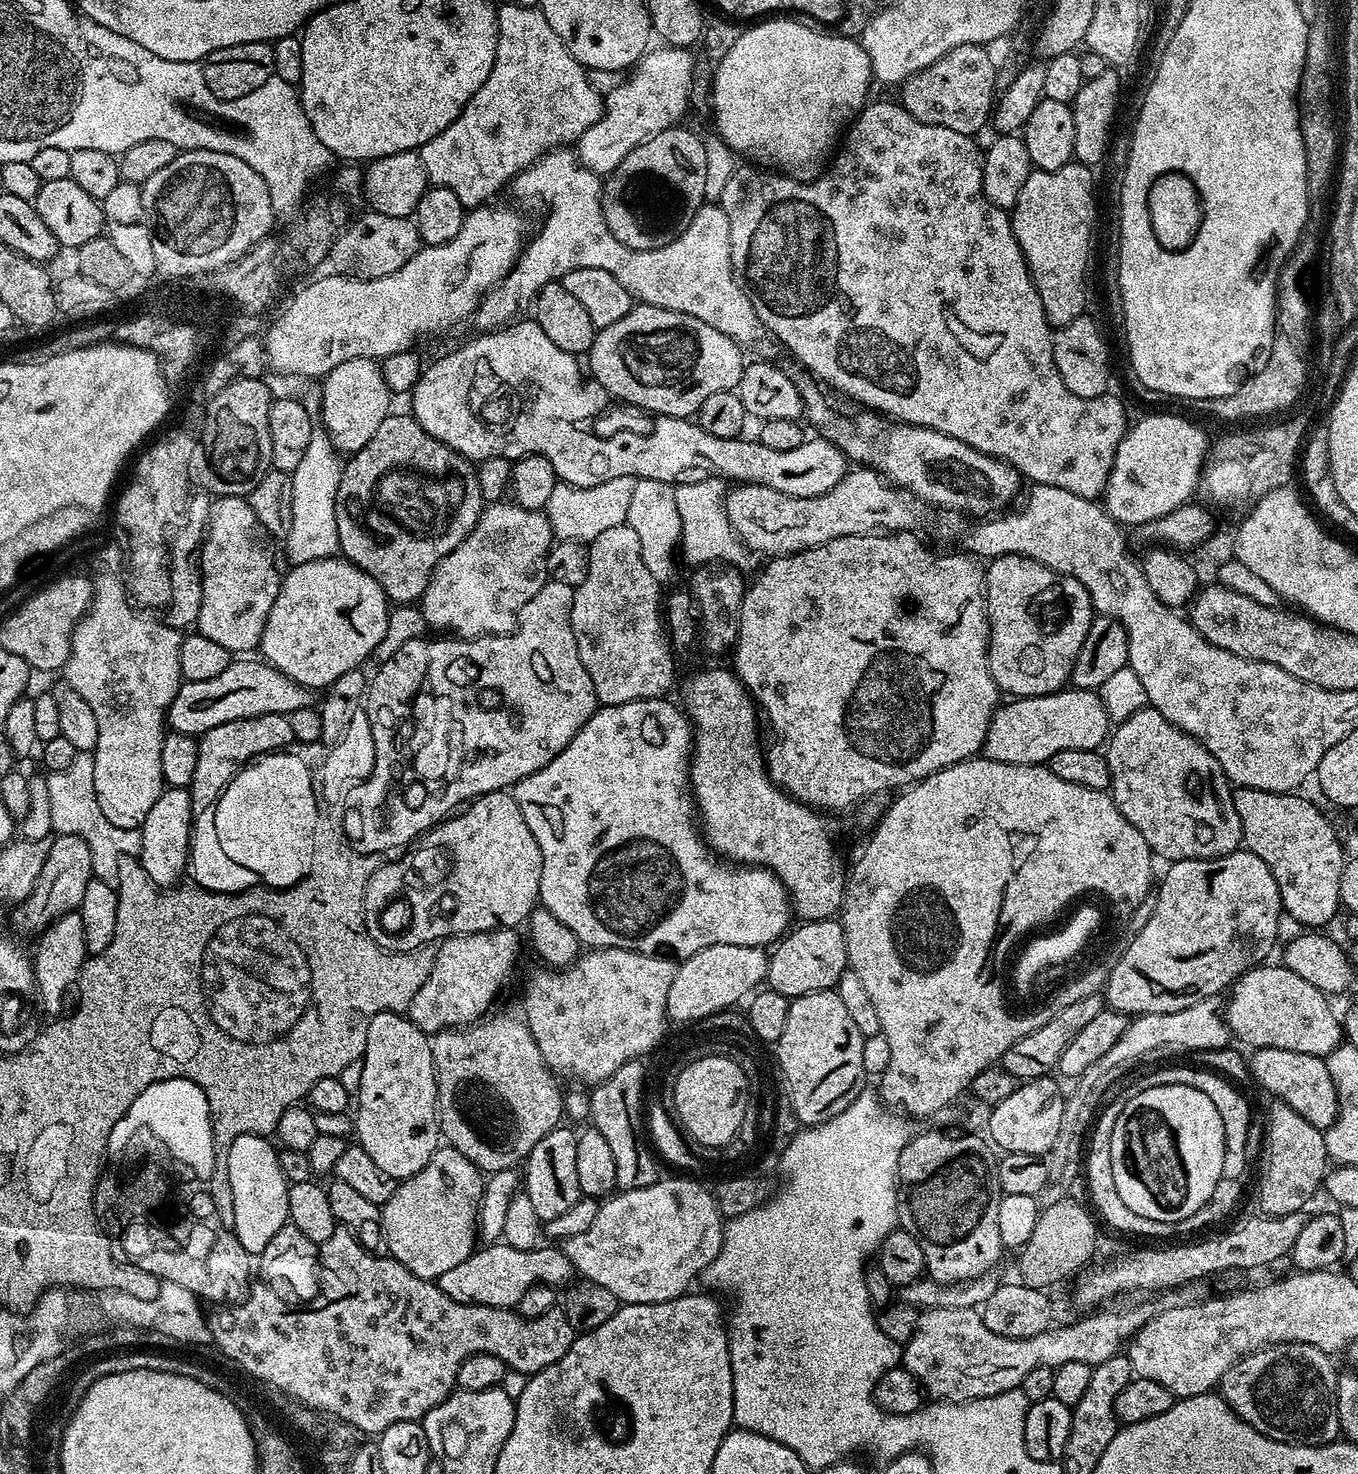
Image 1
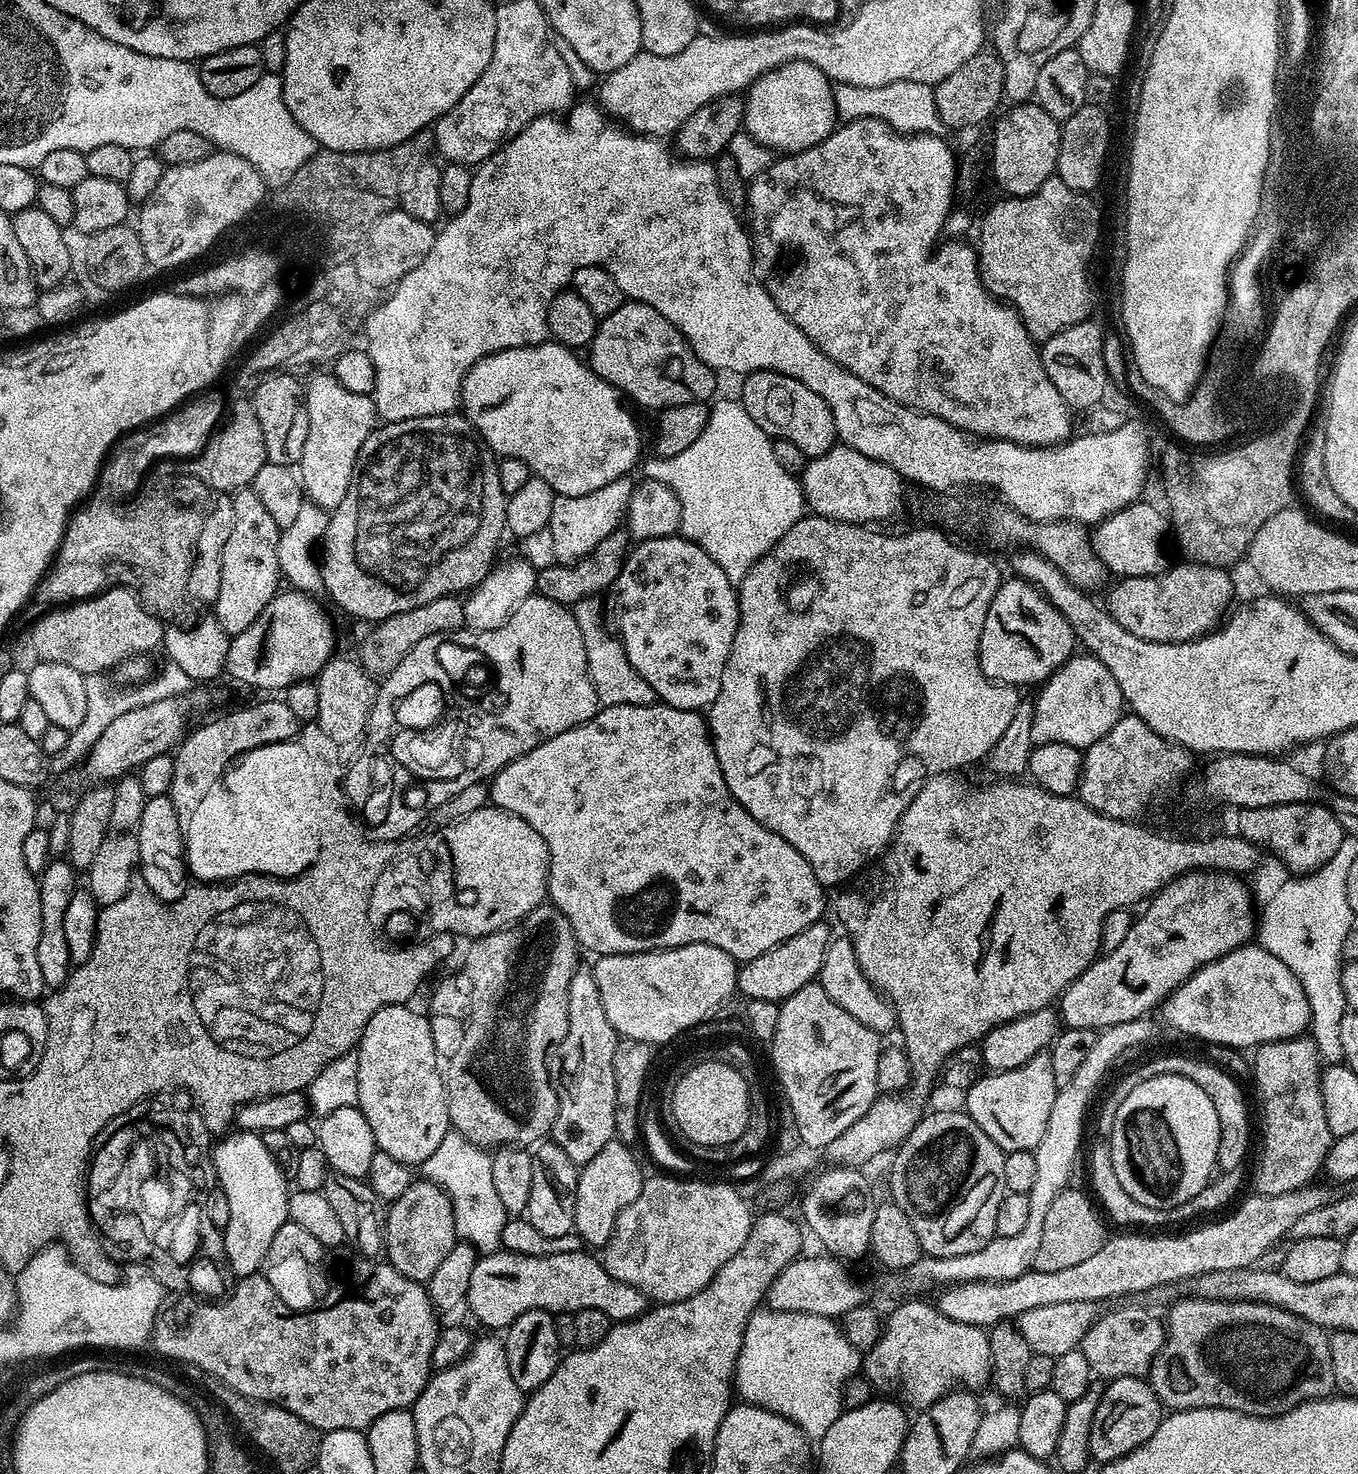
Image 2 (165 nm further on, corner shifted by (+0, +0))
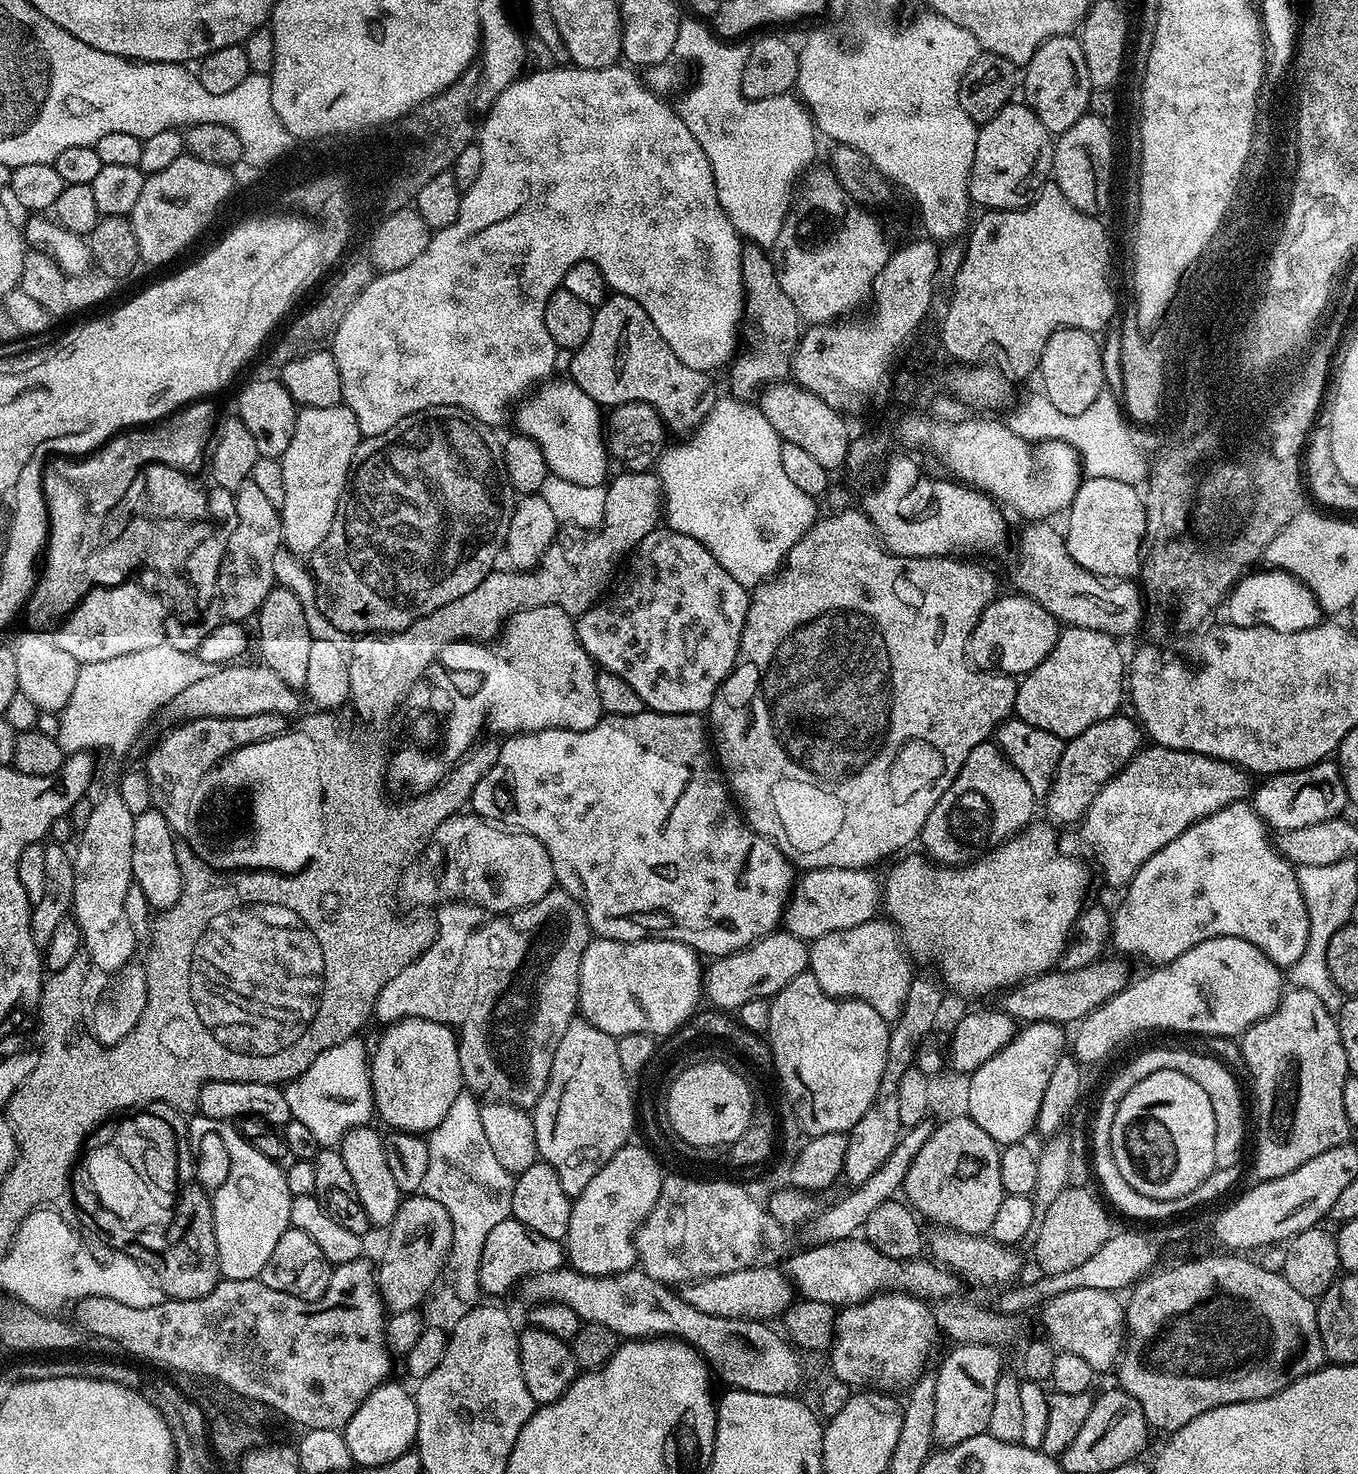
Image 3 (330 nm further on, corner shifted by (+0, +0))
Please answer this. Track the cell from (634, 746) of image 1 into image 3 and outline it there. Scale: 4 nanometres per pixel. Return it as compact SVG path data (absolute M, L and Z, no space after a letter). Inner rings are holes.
M645 710L638 714L630 714L629 716L605 715L590 730L575 732L574 730L558 730L557 728L551 728L550 730L538 730L537 732L520 732L517 735L507 737L507 739L500 744L498 762L494 762L494 766L481 778L478 782L478 786L474 786L474 794L470 801L470 808L481 820L495 822L497 825L503 826L509 830L519 830L530 834L534 838L538 838L538 842L542 842L542 846L546 846L546 850L550 854L550 862L552 863L552 869L556 875L556 884L563 888L565 892L569 892L571 896L580 903L588 919L589 929L591 929L597 937L605 940L677 940L693 948L697 954L703 954L705 957L708 955L708 958L729 956L735 952L740 952L743 948L749 948L754 941L761 940L763 936L768 936L771 932L777 931L782 924L784 905L787 904L788 897L791 896L794 891L794 875L792 876L792 872L794 873L794 865L776 849L772 841L767 840L764 836L758 835L753 828L748 826L747 820L744 819L739 807L737 807L733 797L730 795L730 789L722 775L721 769L714 763L714 748L710 743L709 729L706 727L705 721L694 712L690 714L666 714L665 712Z

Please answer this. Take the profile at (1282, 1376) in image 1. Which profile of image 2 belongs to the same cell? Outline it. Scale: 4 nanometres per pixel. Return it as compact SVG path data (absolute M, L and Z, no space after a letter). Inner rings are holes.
M1191 1299L1180 1300L1169 1310L1164 1345L1146 1373L1148 1383L1152 1385L1154 1394L1158 1394L1165 1409L1185 1412L1191 1408L1225 1408L1235 1412L1244 1412L1247 1416L1281 1416L1308 1400L1322 1400L1333 1395L1336 1388L1334 1366L1330 1366L1329 1333L1325 1329L1319 1328L1314 1322L1306 1322L1306 1318L1298 1318L1298 1314L1290 1314L1290 1310L1282 1310L1278 1306L1263 1304L1257 1300Z

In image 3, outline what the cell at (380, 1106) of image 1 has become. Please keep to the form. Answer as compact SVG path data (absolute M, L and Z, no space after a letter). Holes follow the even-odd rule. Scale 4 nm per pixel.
M406 1018L387 1025L383 1029L384 1037L377 1042L370 1056L372 1070L372 1103L377 1117L380 1116L389 1125L389 1129L398 1132L429 1134L439 1126L449 1113L450 1106L464 1088L464 1079L460 1069L460 1046L455 1031L447 1028L447 1023L438 1020Z

